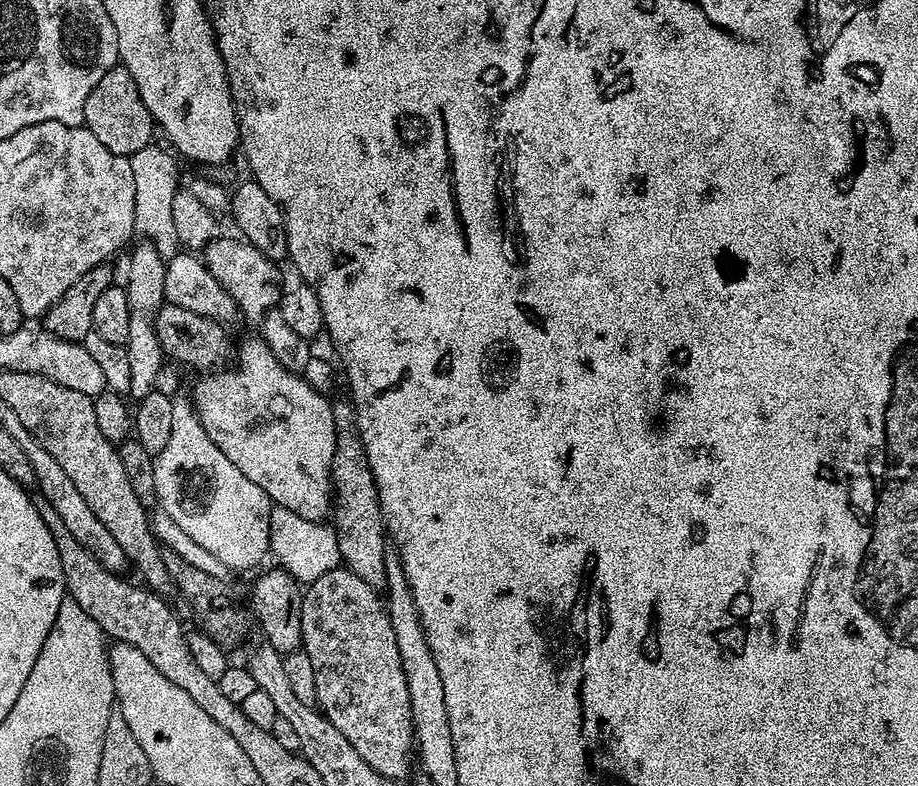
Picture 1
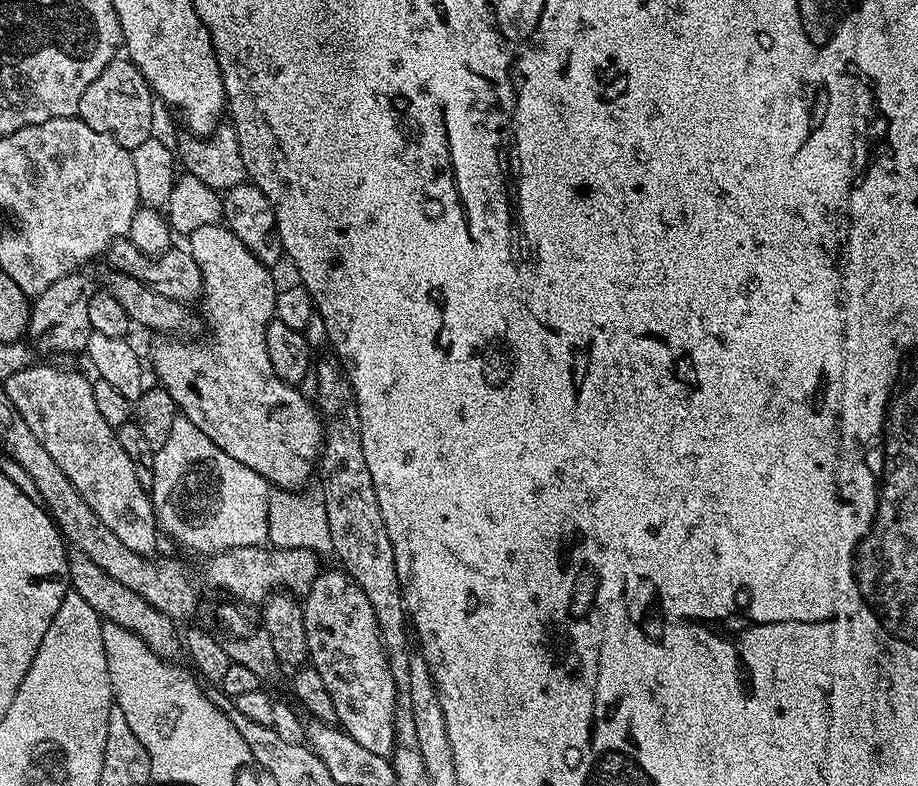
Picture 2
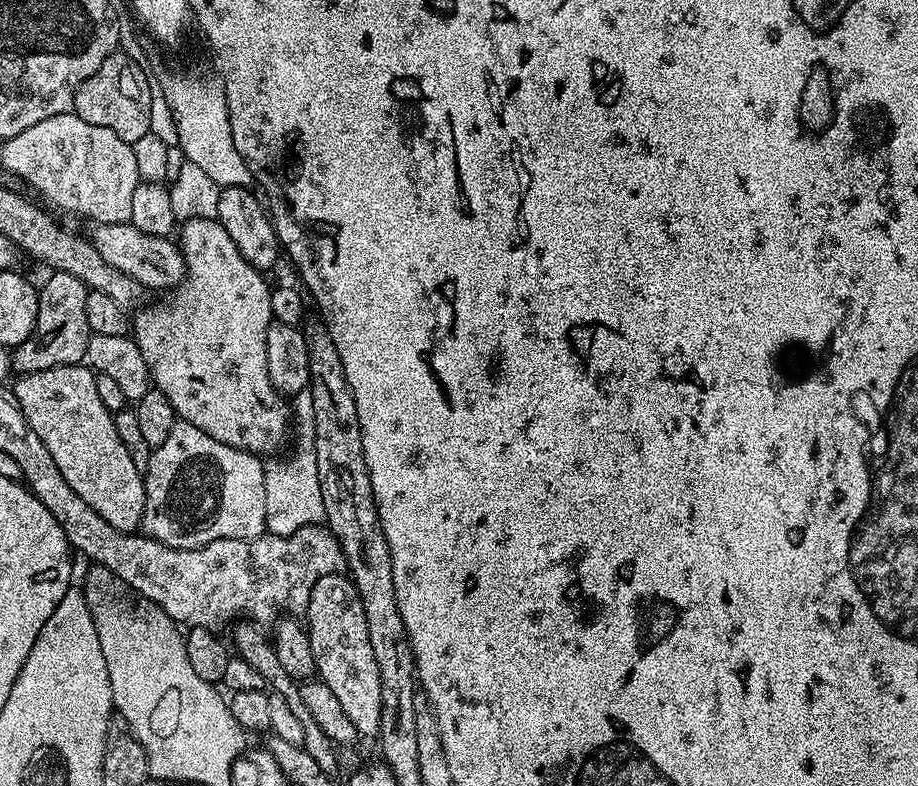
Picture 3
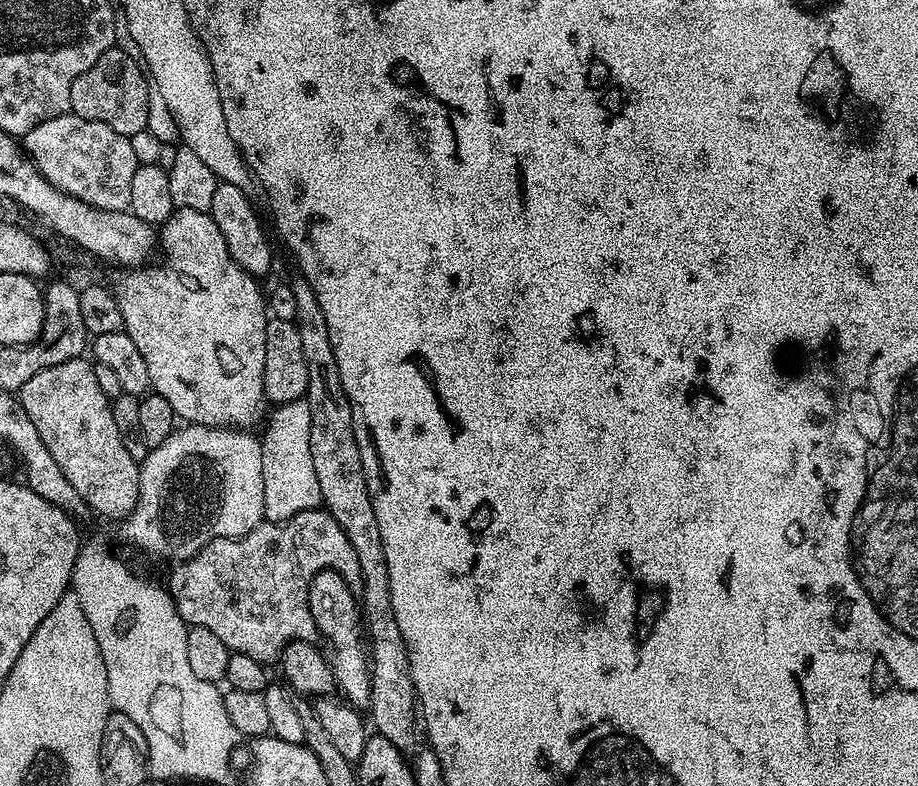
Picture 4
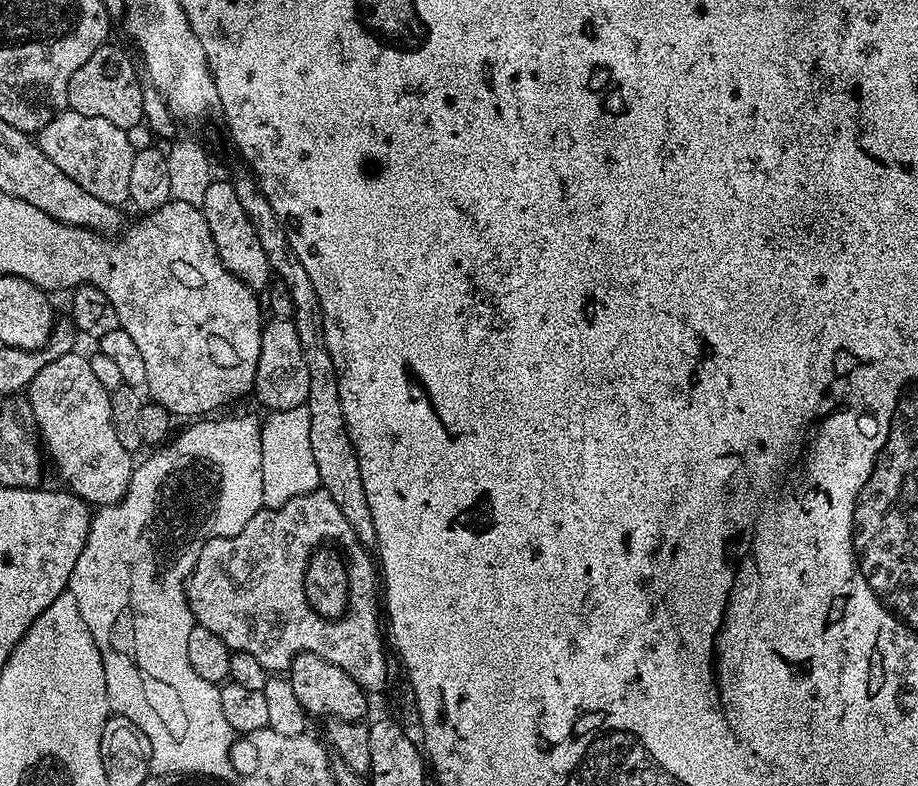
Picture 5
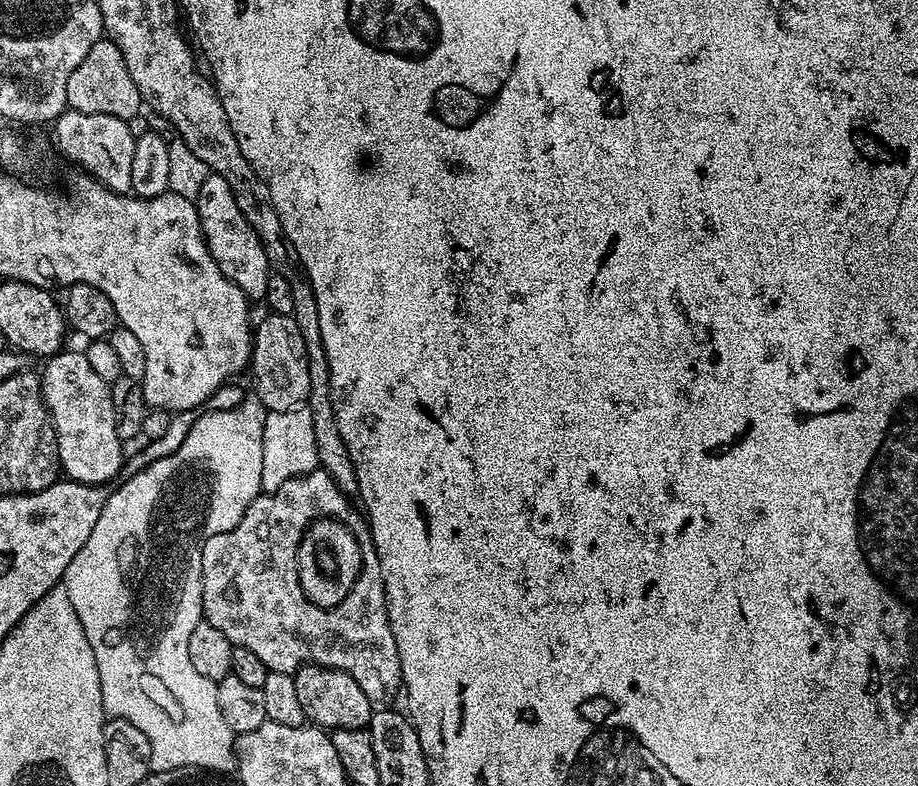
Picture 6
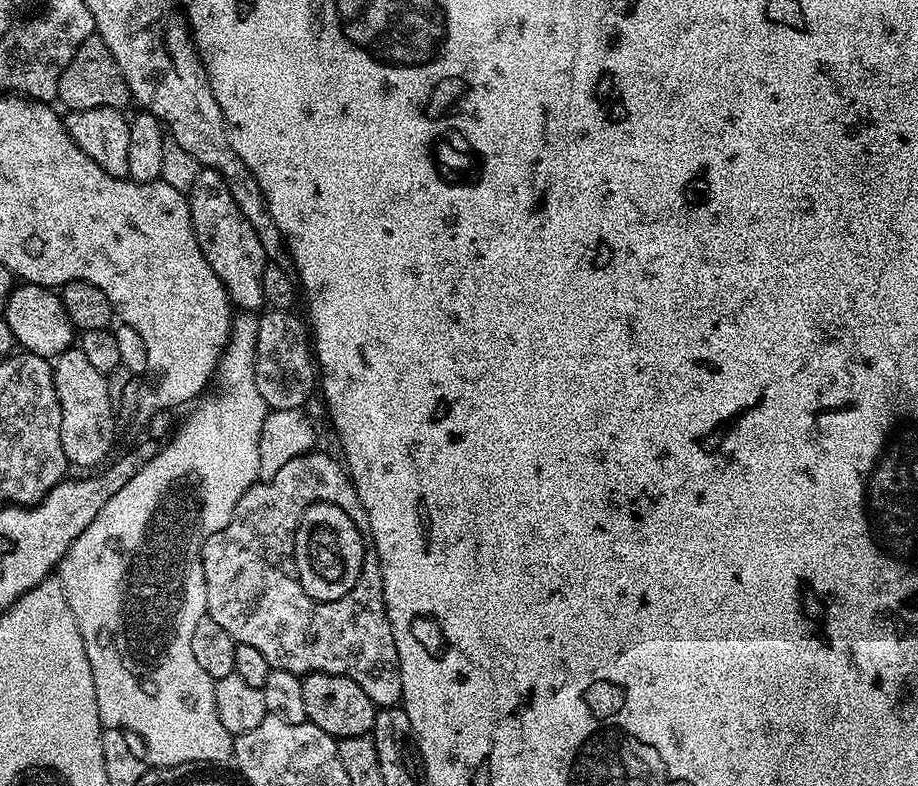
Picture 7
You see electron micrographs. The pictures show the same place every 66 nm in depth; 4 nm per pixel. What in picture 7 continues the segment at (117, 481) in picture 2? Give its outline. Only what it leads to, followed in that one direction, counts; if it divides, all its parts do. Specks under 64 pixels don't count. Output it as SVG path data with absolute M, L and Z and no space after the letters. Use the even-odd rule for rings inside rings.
M73 346L55 357L52 377L58 402L62 406L62 450L69 465L73 469L84 468L80 470L99 469L109 459L108 451L116 440L118 427L116 415L110 406L107 375L96 369L78 346Z

